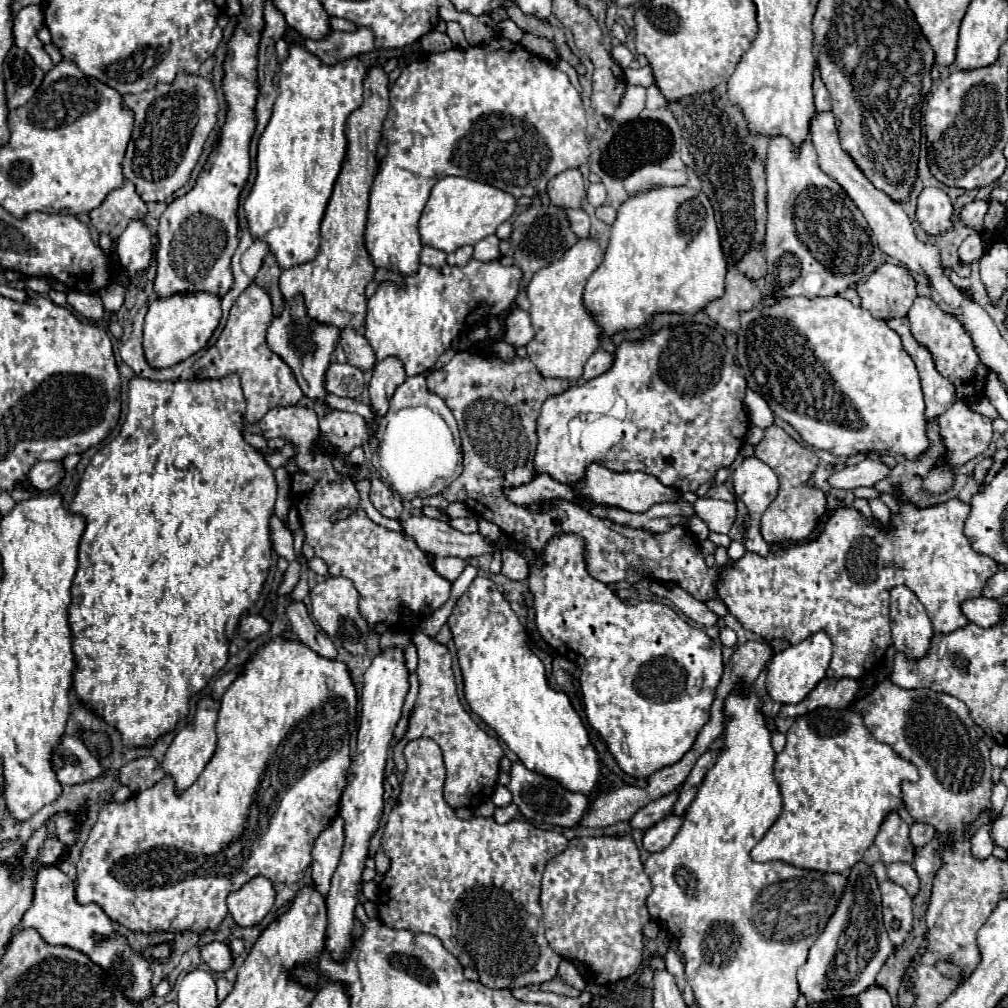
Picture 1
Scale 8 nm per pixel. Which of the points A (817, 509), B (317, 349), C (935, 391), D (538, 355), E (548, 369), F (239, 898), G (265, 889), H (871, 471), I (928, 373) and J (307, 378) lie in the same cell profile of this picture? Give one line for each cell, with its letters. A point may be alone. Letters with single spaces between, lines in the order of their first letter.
A
B J
C I
D E
F G
H

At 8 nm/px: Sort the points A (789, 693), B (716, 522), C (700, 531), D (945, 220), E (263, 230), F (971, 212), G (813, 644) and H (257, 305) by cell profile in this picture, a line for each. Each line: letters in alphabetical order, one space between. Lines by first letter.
A G
B
C
D
E
F
H

